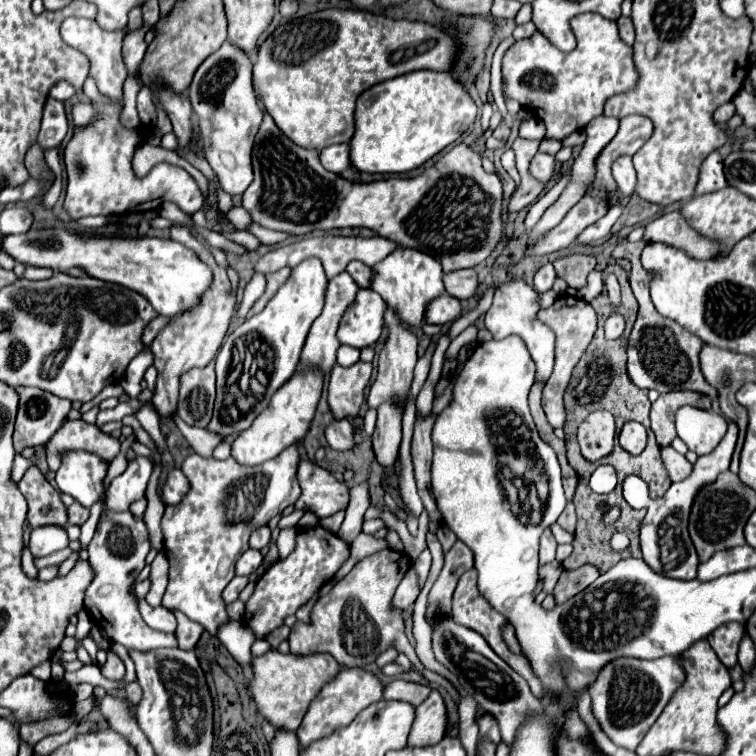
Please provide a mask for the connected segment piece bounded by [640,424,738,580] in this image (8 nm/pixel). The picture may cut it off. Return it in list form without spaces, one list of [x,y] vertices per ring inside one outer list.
[[[728,424],[728,432],[724,436],[724,440],[718,444],[718,448],[706,456],[700,456],[692,468],[692,474],[678,482],[672,484],[668,488],[668,492],[656,500],[650,500],[648,504],[648,514],[642,520],[640,526],[640,546],[642,546],[642,554],[646,564],[664,576],[670,578],[680,578],[680,580],[692,580],[696,578],[696,568],[698,568],[698,556],[694,550],[694,544],[690,540],[688,534],[688,522],[690,522],[690,512],[694,506],[694,500],[698,496],[698,492],[716,482],[718,474],[730,468],[730,460],[732,460],[732,452],[736,446],[736,438],[738,438],[738,428],[736,424]]]

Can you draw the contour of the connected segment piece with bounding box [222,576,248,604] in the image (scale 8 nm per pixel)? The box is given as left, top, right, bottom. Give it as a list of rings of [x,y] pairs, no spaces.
[[[236,576],[236,578],[232,578],[232,582],[224,588],[224,592],[222,592],[222,600],[226,602],[226,604],[230,604],[230,602],[234,602],[236,598],[238,598],[238,594],[240,594],[240,590],[244,588],[248,584],[248,578],[244,576]]]

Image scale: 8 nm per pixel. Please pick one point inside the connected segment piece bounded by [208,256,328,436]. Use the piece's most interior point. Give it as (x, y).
(278, 333)

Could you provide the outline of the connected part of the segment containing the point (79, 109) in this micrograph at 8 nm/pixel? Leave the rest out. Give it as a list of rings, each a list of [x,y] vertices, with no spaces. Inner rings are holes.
[[[76,104],[72,106],[72,120],[76,126],[84,126],[84,124],[90,124],[96,116],[96,110],[92,104]]]

